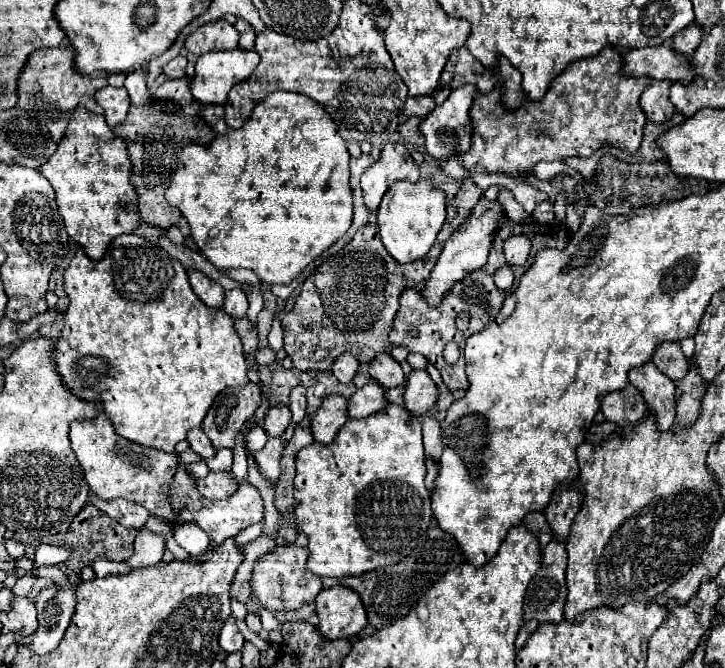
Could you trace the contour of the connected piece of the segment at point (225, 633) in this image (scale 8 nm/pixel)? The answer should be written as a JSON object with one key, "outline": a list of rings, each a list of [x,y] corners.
{"outline":[[[226,620],[226,624],[222,626],[220,646],[222,646],[226,652],[238,652],[238,650],[244,646],[244,636],[240,634],[238,626],[236,626],[232,620]]]}

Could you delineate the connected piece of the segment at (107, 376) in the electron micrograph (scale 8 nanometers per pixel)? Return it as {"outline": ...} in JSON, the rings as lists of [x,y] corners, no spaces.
{"outline":[[[136,234],[118,236],[110,244],[110,248],[106,250],[104,258],[98,260],[98,262],[90,260],[82,250],[78,250],[64,270],[64,292],[70,298],[70,306],[66,310],[66,324],[64,324],[62,336],[56,342],[56,358],[54,358],[56,370],[62,378],[62,384],[80,400],[96,402],[96,398],[98,398],[102,402],[104,414],[112,422],[116,434],[130,440],[130,442],[150,446],[150,448],[160,448],[164,452],[174,452],[174,446],[180,440],[184,440],[192,428],[198,428],[202,424],[208,408],[212,406],[212,402],[214,402],[214,398],[218,396],[220,390],[224,390],[226,386],[244,386],[248,382],[244,350],[242,350],[242,342],[238,342],[238,336],[234,334],[232,318],[222,310],[210,310],[192,292],[184,266],[176,258],[172,258],[166,250],[162,250],[160,246],[150,244],[146,238],[140,238]]]}

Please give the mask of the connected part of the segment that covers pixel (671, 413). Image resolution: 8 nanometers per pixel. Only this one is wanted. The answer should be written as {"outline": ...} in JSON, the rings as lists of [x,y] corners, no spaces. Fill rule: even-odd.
{"outline":[[[652,362],[630,370],[628,382],[642,394],[648,410],[656,418],[658,430],[670,430],[676,416],[674,382],[670,382],[670,378],[666,378],[666,374],[662,374]]]}

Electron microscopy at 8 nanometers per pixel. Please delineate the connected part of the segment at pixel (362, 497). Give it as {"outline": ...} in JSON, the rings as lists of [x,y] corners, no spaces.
{"outline":[[[388,404],[384,410],[362,420],[348,420],[334,442],[326,446],[314,442],[302,448],[296,456],[294,512],[298,528],[310,540],[308,570],[318,576],[362,576],[364,572],[404,560],[414,550],[416,540],[426,534],[432,520],[430,492],[424,488],[424,462],[420,420],[398,404]]]}

